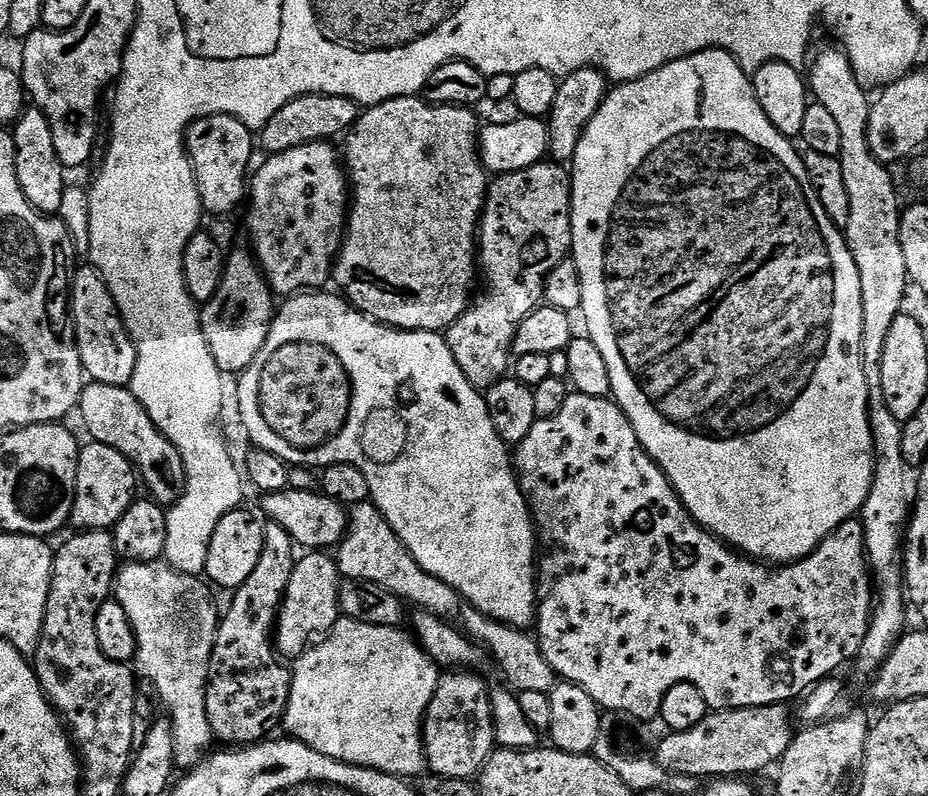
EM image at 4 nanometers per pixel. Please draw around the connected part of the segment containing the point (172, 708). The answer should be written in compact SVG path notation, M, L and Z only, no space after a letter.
M165 561L125 563L118 571L113 585L114 598L124 608L136 640L134 668L137 675L146 678L155 688L172 721L174 758L177 769L189 772L199 767L211 751L215 736L206 715L205 687L208 684L209 658L217 636L220 610L216 608L211 587L197 576L186 575L170 567Z

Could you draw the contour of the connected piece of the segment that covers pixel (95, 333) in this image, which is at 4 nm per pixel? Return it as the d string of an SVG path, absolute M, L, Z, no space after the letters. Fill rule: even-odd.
M77 267L70 281L70 311L84 375L91 383L128 388L135 380L136 347L98 269Z

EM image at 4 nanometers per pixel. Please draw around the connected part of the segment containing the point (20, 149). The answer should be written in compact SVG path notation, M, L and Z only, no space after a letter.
M35 106L25 107L14 127L11 129L12 141L16 157L14 170L18 170L18 186L22 186L22 194L26 194L26 202L34 206L43 215L52 218L64 204L64 187L68 180L66 169L54 150L54 134L50 134L50 122L46 122L46 114Z

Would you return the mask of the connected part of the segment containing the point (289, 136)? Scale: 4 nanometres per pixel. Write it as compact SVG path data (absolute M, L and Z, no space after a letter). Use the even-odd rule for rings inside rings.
M330 94L299 96L298 98L294 98L294 102L286 102L286 106L282 106L282 110L278 110L278 114L274 114L274 118L270 118L270 122L266 122L266 126L259 129L259 147L261 149L265 148L265 153L271 154L294 150L294 146L306 146L319 140L325 142L335 141L337 139L335 136L343 137L349 128L353 128L356 125L356 119L359 118L361 111L361 105L356 104L350 98L338 98Z

